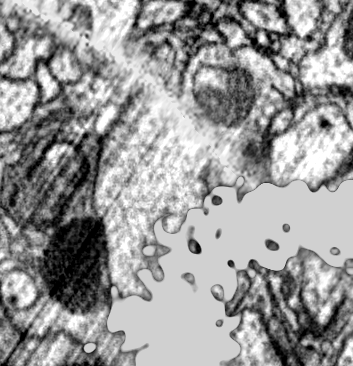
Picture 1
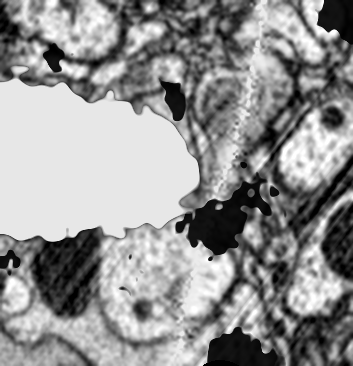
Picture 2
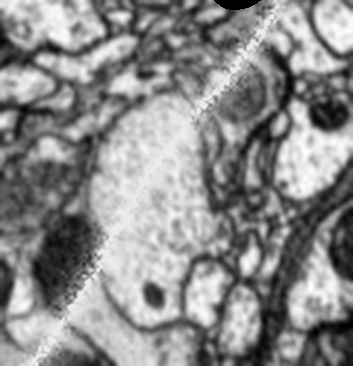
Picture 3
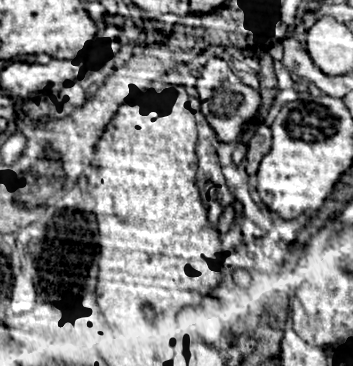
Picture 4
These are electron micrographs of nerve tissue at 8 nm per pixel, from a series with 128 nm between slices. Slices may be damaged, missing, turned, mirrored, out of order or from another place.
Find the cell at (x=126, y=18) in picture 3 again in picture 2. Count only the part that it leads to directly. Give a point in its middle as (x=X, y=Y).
(x=150, y=8)

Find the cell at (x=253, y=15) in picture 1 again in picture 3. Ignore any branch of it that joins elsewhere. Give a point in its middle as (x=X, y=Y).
(x=312, y=55)

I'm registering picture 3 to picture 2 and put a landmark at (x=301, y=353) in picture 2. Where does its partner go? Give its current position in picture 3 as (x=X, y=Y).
(x=303, y=353)

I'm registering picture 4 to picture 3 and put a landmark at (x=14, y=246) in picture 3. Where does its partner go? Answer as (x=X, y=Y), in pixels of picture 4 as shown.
(x=12, y=239)

